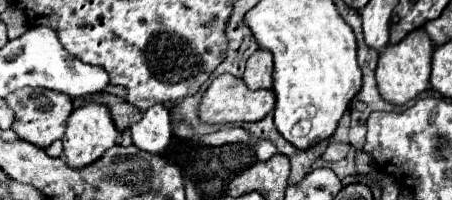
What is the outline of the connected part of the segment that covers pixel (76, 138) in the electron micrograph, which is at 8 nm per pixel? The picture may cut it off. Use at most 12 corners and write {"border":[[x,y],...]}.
{"border":[[106,105],[72,111],[64,159],[82,169],[116,145]]}

